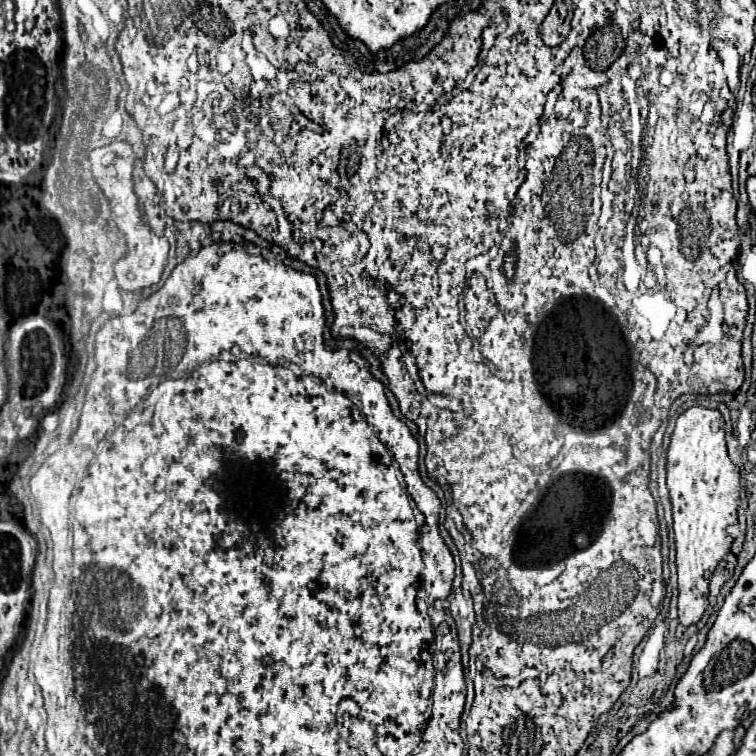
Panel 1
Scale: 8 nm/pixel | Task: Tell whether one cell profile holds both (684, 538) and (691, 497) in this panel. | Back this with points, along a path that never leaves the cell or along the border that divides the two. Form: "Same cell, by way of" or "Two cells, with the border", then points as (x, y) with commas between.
Same cell, by way of (685, 530)

